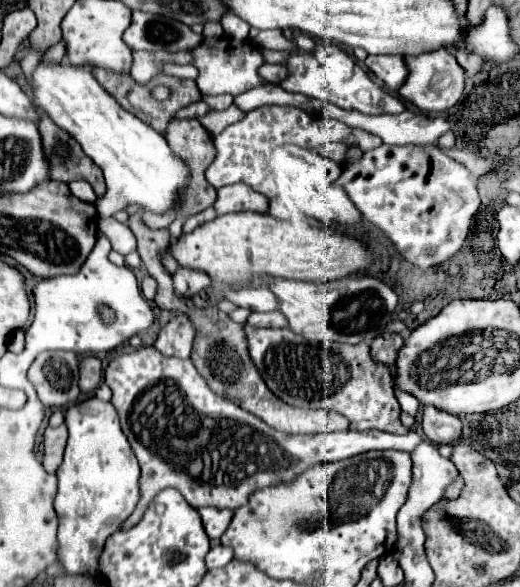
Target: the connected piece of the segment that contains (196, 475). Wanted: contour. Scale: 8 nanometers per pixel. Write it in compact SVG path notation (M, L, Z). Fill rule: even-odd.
M140 346L140 350L132 350L112 358L104 370L104 382L112 388L110 402L118 410L122 430L130 440L132 450L140 462L140 482L138 482L140 500L134 512L122 522L120 530L138 524L138 518L142 518L146 504L150 504L150 498L154 498L162 488L170 488L170 486L178 488L192 508L214 506L214 508L236 510L248 502L252 492L268 486L290 484L302 472L306 472L316 464L346 460L370 450L398 448L410 452L422 442L422 436L412 430L402 436L382 432L382 430L364 430L364 432L344 430L344 432L330 432L330 434L286 434L274 430L268 424L264 424L258 416L242 410L232 400L214 394L208 388L206 380L198 376L190 360L162 356L152 346Z

